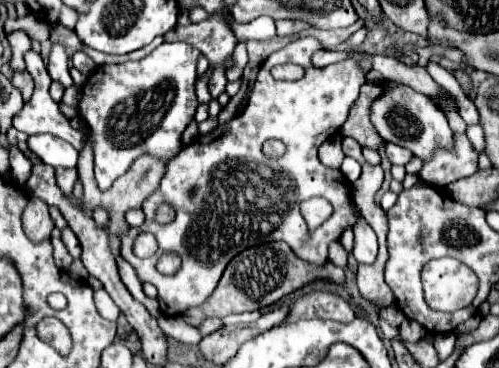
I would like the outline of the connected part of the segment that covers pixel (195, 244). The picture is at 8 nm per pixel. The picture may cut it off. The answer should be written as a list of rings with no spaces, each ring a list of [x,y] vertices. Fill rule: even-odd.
[[[298,38],[296,42],[288,44],[286,48],[270,54],[258,72],[256,84],[250,92],[248,104],[224,126],[212,130],[206,134],[206,138],[198,138],[192,144],[184,146],[182,152],[172,158],[166,166],[166,174],[160,180],[158,190],[144,200],[144,214],[146,222],[140,228],[130,228],[126,234],[120,236],[122,240],[122,258],[126,258],[134,270],[138,272],[138,278],[142,282],[150,282],[158,288],[158,302],[160,310],[168,316],[182,314],[184,310],[202,304],[216,288],[226,264],[242,250],[256,246],[260,242],[270,242],[270,240],[284,240],[290,244],[290,248],[300,256],[302,260],[314,262],[314,264],[324,264],[328,260],[328,244],[332,240],[338,240],[342,230],[346,226],[354,226],[356,216],[350,208],[350,184],[340,170],[330,170],[320,164],[318,160],[318,146],[332,134],[336,134],[352,106],[358,98],[360,86],[366,82],[362,70],[354,64],[354,60],[344,60],[326,68],[316,68],[310,62],[310,56],[320,50],[320,44],[316,38]],[[276,64],[300,64],[306,74],[304,78],[296,82],[278,82],[272,78],[270,70]],[[268,138],[280,138],[286,146],[286,152],[282,158],[268,158],[262,154],[262,142]],[[312,196],[322,196],[330,200],[334,206],[332,218],[328,218],[322,226],[318,226],[314,232],[308,230],[302,214],[300,214],[300,202],[308,200]],[[160,202],[170,202],[176,208],[176,218],[170,224],[156,224],[154,222],[154,212]],[[140,232],[152,232],[158,240],[158,252],[150,258],[136,258],[132,254],[132,242]],[[162,252],[178,252],[182,258],[182,268],[174,276],[162,276],[156,272],[156,260],[162,256]]]

